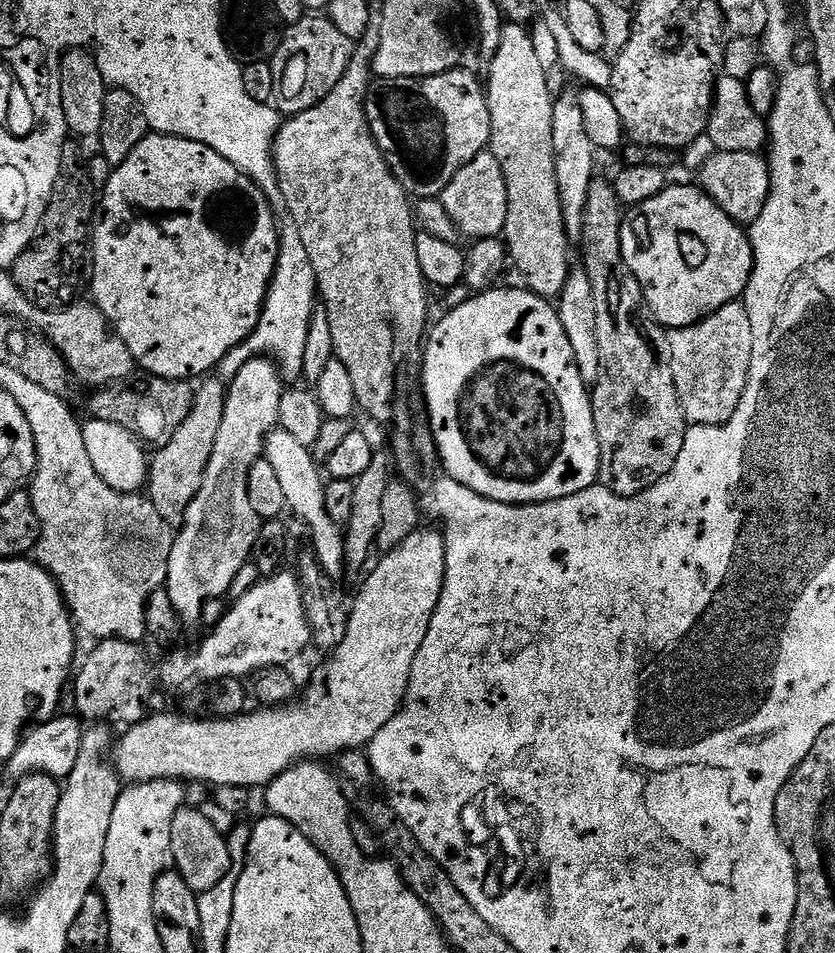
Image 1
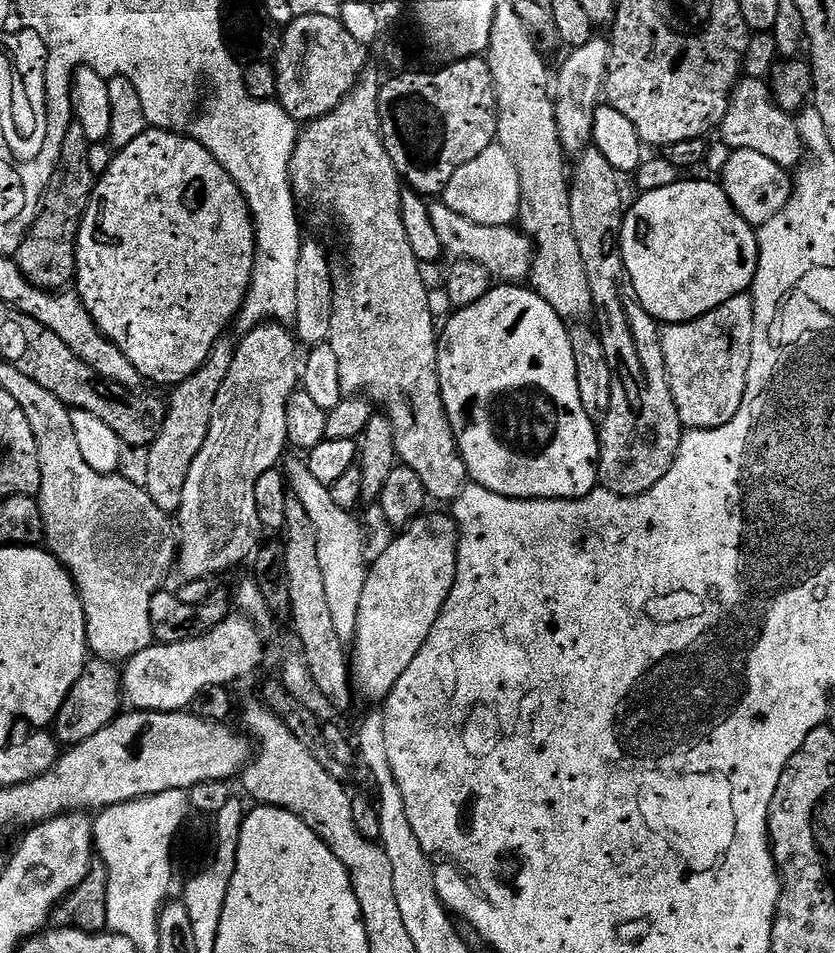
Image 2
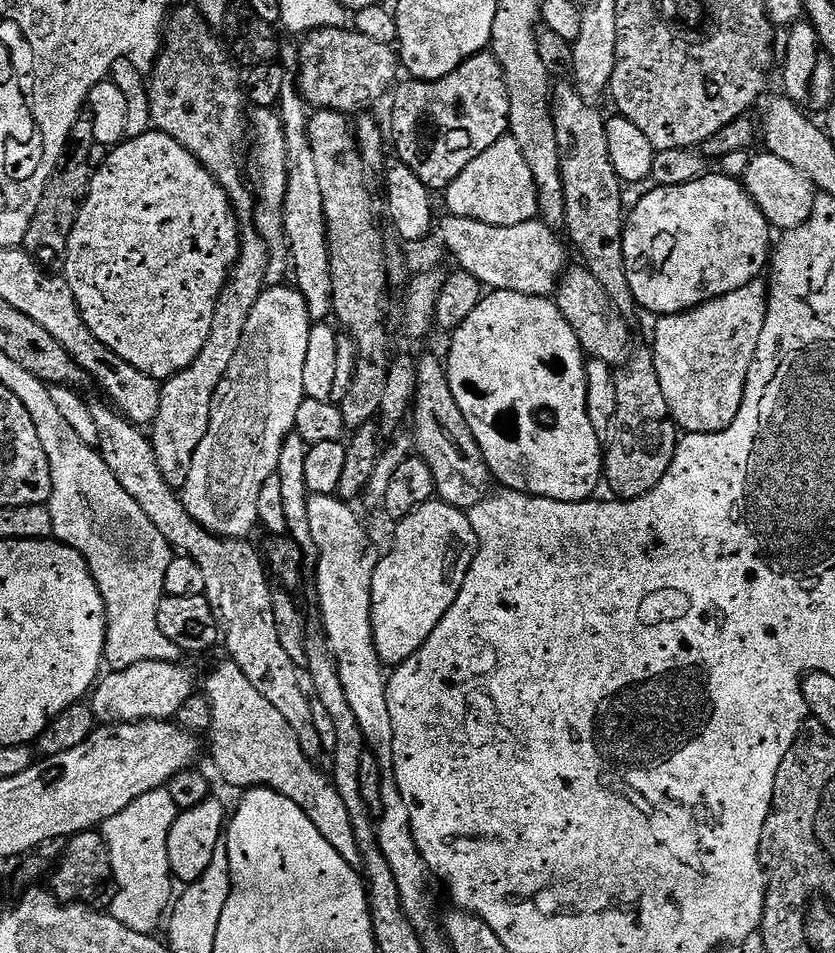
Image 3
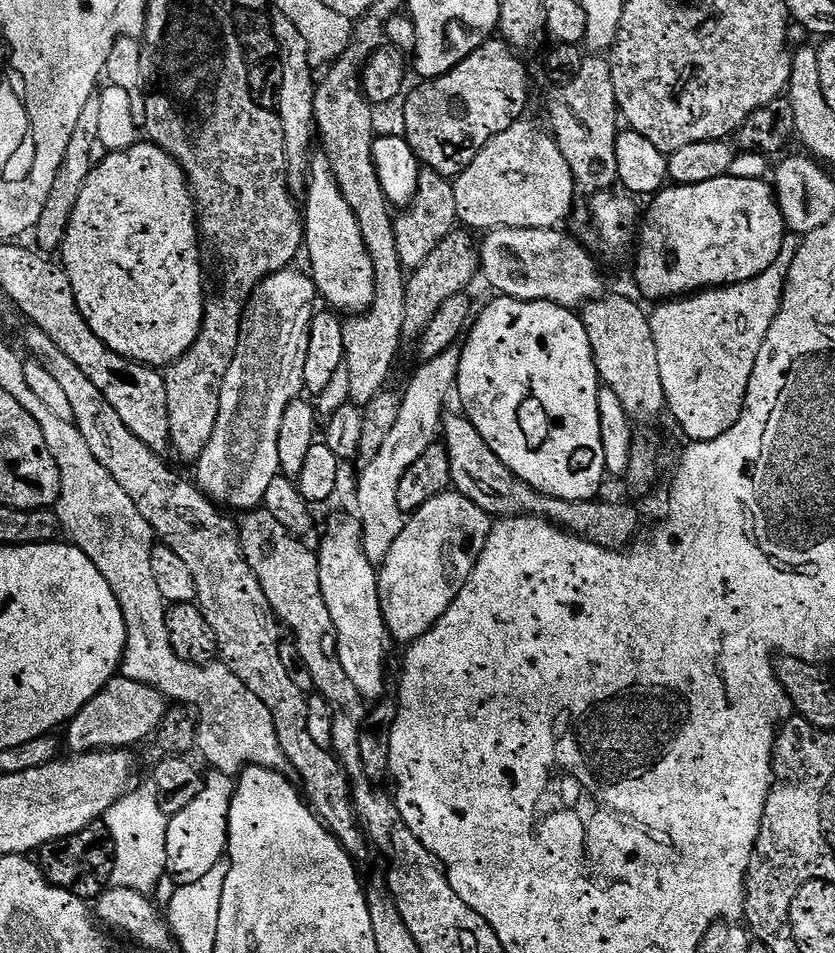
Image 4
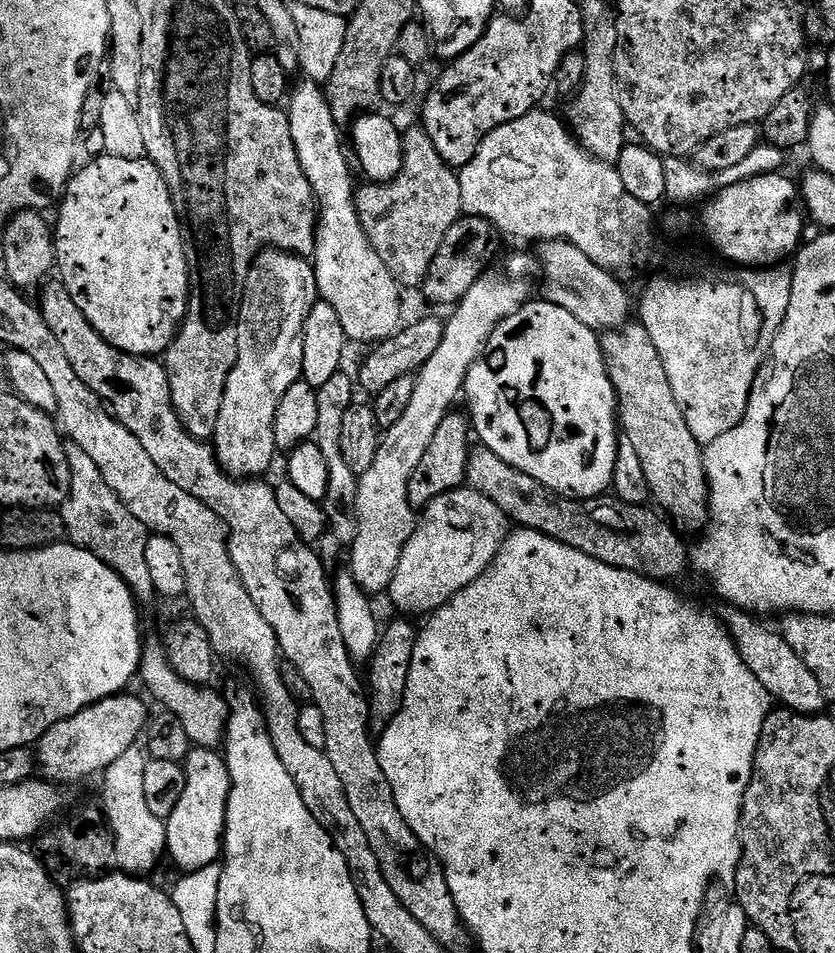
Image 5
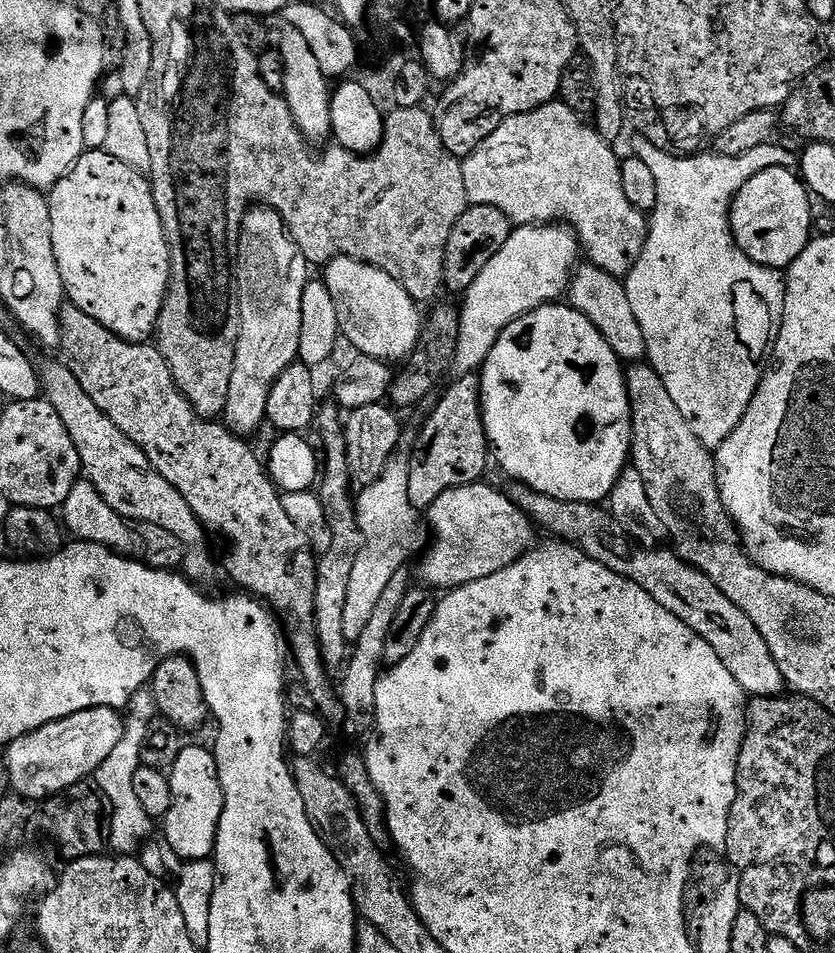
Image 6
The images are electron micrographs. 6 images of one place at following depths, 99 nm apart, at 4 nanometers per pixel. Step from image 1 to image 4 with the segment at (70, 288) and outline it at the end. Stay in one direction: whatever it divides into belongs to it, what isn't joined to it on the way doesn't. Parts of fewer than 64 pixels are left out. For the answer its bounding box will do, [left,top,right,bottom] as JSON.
[34,89,102,254]

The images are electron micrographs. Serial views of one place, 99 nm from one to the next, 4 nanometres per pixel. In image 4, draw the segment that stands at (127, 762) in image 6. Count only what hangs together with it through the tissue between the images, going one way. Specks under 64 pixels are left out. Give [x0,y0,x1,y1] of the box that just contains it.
[102,784,170,894]

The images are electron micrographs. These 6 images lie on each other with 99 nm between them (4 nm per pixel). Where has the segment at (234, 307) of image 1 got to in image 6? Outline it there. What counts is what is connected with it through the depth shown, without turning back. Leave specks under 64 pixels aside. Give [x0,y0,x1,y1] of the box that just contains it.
[47,150,172,342]

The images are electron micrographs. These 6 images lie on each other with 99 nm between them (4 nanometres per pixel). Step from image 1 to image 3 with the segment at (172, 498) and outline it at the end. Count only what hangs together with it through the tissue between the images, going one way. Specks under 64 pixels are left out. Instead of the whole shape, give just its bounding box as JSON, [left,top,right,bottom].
[150,231,269,490]

